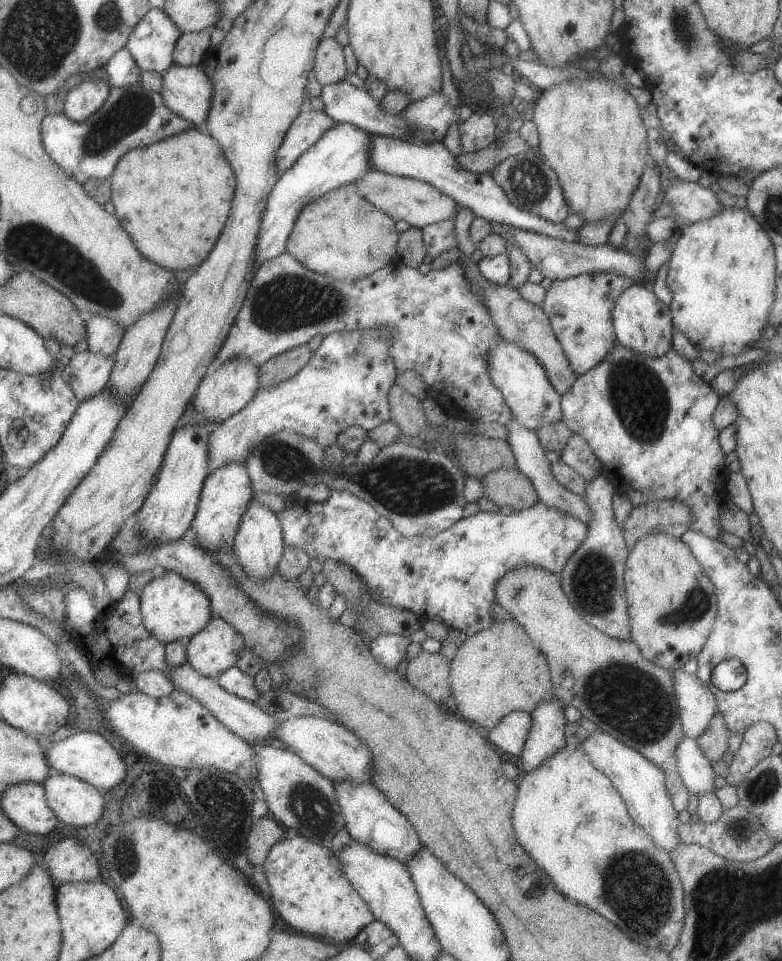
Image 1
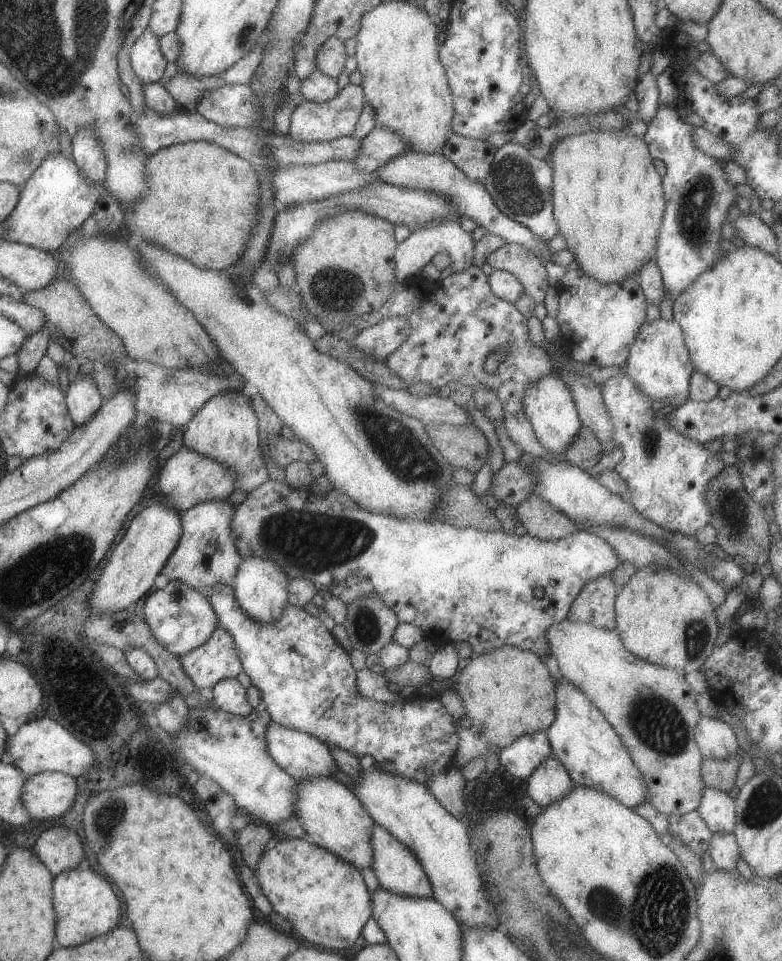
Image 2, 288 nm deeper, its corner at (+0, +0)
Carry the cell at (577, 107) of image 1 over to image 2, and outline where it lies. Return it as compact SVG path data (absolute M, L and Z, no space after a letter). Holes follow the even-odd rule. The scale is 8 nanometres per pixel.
M627 128L567 136L553 146L547 162L553 168L553 218L559 226L559 234L567 242L567 250L571 250L581 270L605 284L635 276L635 272L655 256L665 210L663 186L651 164L653 158L645 140L633 136Z

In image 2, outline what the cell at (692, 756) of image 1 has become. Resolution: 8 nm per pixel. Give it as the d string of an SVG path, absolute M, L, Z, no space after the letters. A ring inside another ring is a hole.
M703 786L697 812L701 814L703 822L709 826L713 834L733 834L737 814L735 814L735 800L729 798L727 792Z

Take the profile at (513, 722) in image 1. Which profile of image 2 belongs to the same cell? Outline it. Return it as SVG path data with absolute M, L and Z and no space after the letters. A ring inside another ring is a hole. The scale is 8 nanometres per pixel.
M531 732L513 740L511 746L499 750L499 760L505 772L517 776L519 780L527 780L533 770L553 754L549 746L547 732Z

